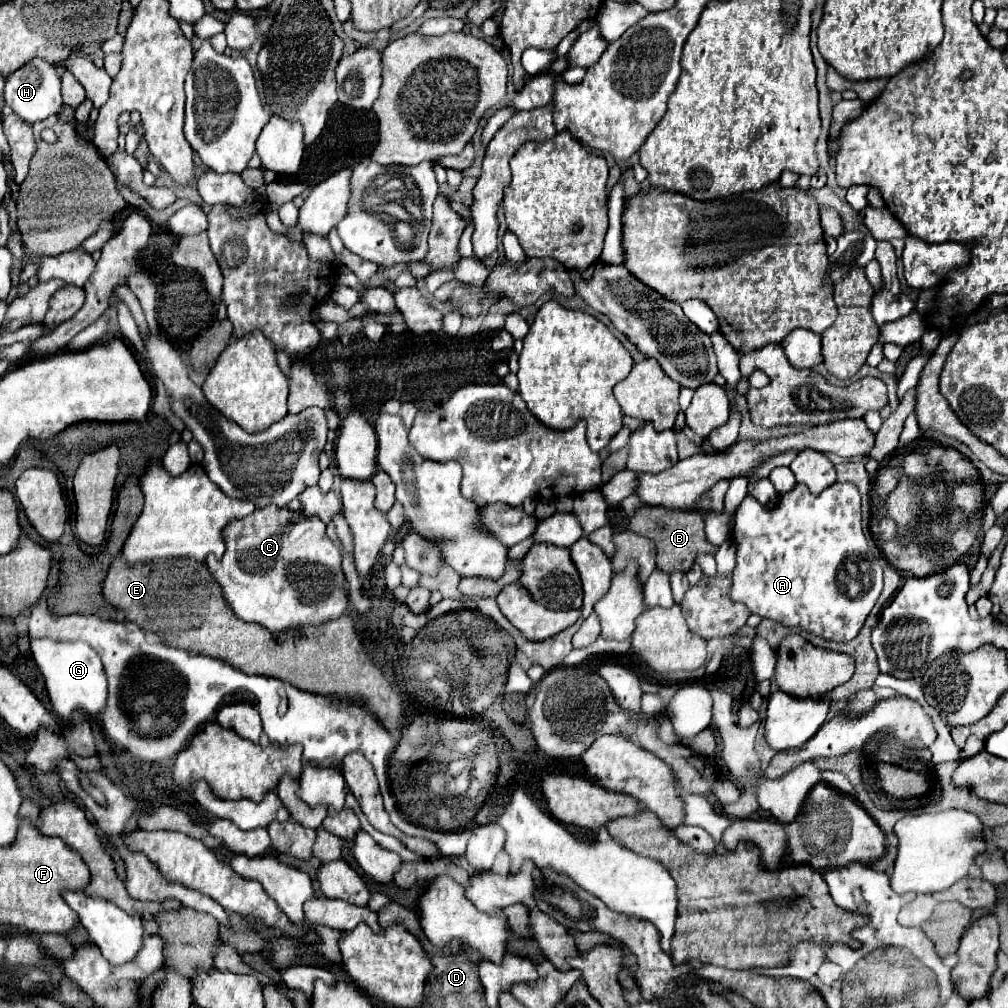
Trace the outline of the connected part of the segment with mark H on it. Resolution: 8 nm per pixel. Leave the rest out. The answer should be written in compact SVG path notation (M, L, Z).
M31 60L25 66L21 66L17 72L6 78L4 87L4 102L9 105L13 112L25 120L27 124L35 124L39 120L45 120L51 114L57 114L61 108L61 80L55 74L55 68L47 64L45 60Z

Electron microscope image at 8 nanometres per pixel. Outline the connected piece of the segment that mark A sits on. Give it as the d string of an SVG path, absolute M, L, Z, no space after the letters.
M835 482L819 496L813 496L805 484L797 484L785 496L779 496L771 508L761 506L753 496L745 496L735 512L733 544L737 548L737 564L729 598L745 604L751 614L777 620L789 628L809 630L825 640L849 642L855 638L883 590L881 564L871 554L861 532L859 488L851 482Z

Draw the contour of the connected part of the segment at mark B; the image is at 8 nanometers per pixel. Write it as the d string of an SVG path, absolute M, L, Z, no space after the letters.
M641 506L629 518L631 532L639 536L647 536L657 546L657 570L673 574L673 572L687 572L699 552L715 552L717 548L711 546L703 532L703 514L699 510L671 510L661 506Z

